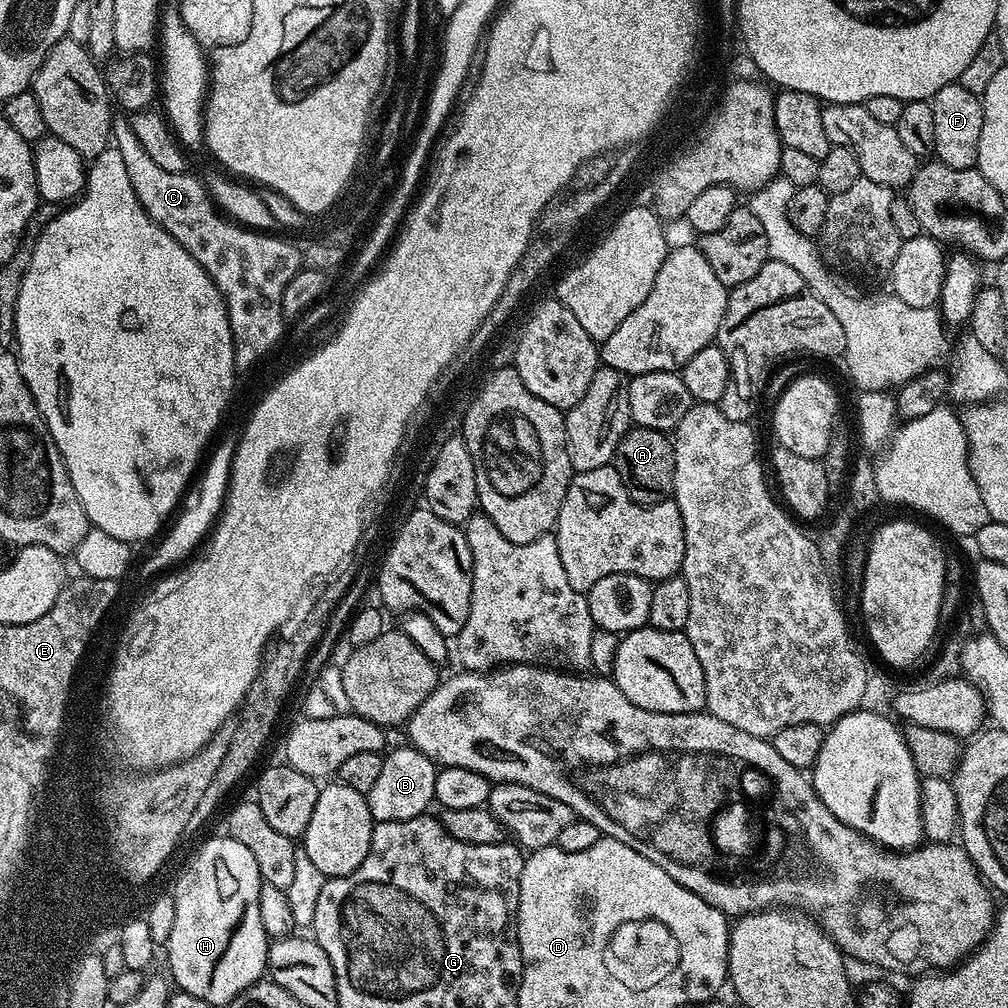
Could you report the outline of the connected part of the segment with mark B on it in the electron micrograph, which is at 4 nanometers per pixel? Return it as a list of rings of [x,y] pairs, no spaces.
[[[405,746],[391,749],[384,756],[380,777],[366,794],[373,821],[402,822],[425,815],[431,809],[428,807],[433,807],[436,798],[434,782],[437,771],[435,762],[426,758],[426,754],[422,754],[417,748]]]

